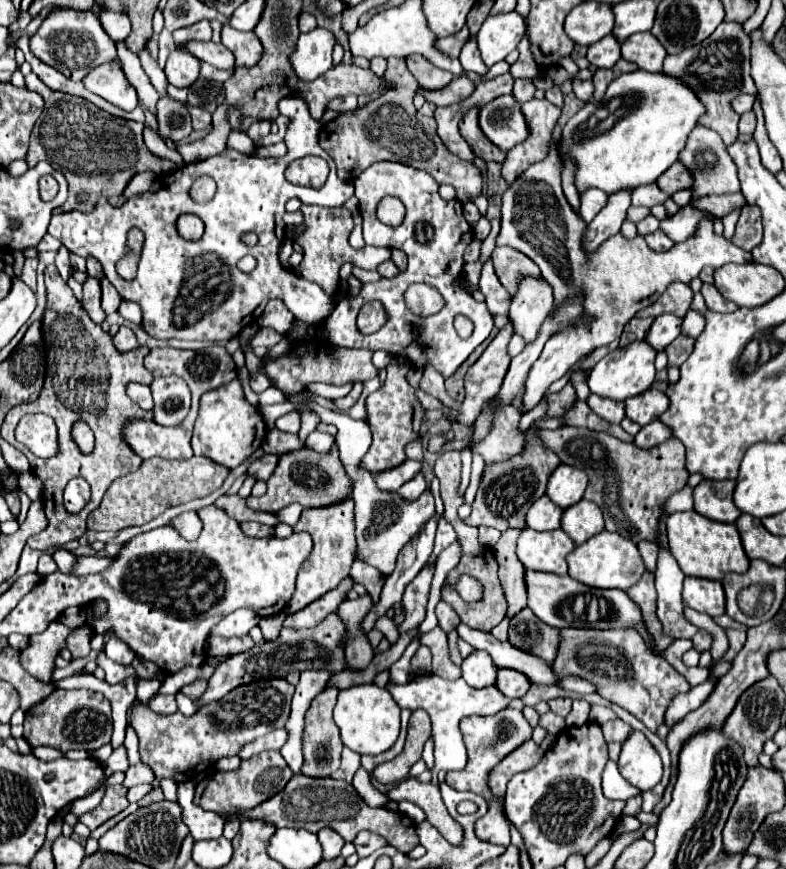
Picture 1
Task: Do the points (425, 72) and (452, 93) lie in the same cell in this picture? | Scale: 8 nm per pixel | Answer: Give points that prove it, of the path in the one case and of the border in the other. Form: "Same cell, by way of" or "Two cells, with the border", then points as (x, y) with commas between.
Two cells, with the border (420, 89), (429, 92), (436, 92), (437, 90), (445, 89), (445, 86), (448, 86), (456, 77)

